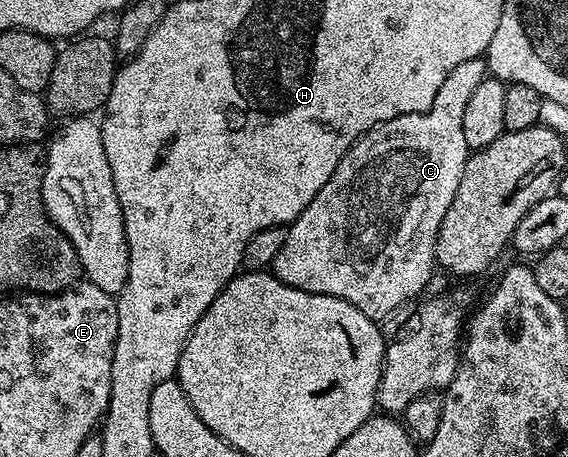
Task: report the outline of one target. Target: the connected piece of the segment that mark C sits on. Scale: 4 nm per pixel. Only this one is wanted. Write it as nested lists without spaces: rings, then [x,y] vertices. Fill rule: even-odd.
[[[481,57],[467,59],[465,63],[459,63],[459,67],[455,67],[455,71],[451,71],[451,75],[447,75],[447,79],[443,79],[443,87],[439,87],[439,95],[435,95],[435,99],[431,103],[431,107],[422,113],[404,113],[390,121],[384,121],[383,124],[375,126],[368,133],[363,134],[354,145],[349,148],[343,155],[343,159],[339,163],[339,167],[335,167],[335,171],[331,175],[331,179],[327,179],[327,183],[323,183],[323,187],[319,191],[319,195],[315,195],[315,199],[311,199],[311,203],[307,203],[307,207],[298,215],[288,226],[285,234],[285,242],[283,247],[279,247],[279,255],[275,255],[271,272],[273,276],[278,277],[283,283],[287,283],[296,289],[302,289],[308,293],[318,293],[319,295],[331,295],[343,299],[347,303],[351,303],[359,311],[363,311],[363,315],[374,319],[382,319],[388,313],[396,311],[400,305],[408,303],[412,297],[420,298],[422,296],[421,288],[429,281],[429,276],[433,273],[433,265],[435,266],[435,250],[437,248],[437,233],[441,229],[441,220],[447,213],[447,207],[451,207],[451,203],[455,199],[455,191],[460,187],[461,175],[465,160],[468,159],[471,152],[467,139],[463,139],[463,111],[467,109],[467,102],[471,99],[472,92],[475,87],[479,87],[479,83],[485,80],[487,76],[487,65]],[[421,229],[421,245],[416,241],[417,232]]]

